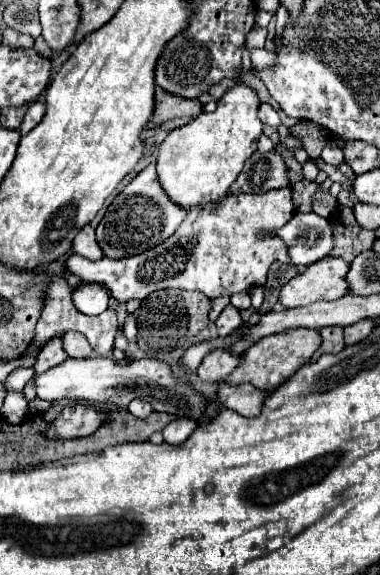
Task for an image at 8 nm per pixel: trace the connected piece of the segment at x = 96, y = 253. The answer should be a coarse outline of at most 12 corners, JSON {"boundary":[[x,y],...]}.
{"boundary":[[90,225],[80,229],[72,249],[88,259],[104,257]]}

